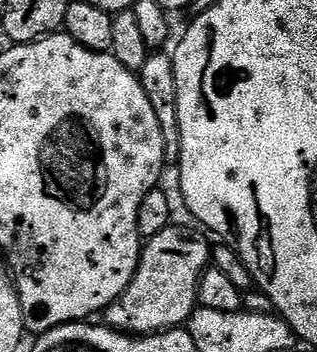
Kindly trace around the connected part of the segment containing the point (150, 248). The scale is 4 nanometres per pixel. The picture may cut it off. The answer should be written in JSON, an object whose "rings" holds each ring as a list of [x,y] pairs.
{"rings":[[[173,224],[162,232],[158,232],[158,236],[147,239],[143,243],[140,263],[136,274],[132,277],[132,283],[124,289],[122,296],[116,302],[111,302],[107,310],[103,311],[103,321],[112,329],[133,336],[159,334],[166,330],[183,327],[198,308],[196,301],[198,284],[200,277],[210,265],[210,242],[207,242],[209,239],[203,233],[200,234],[195,234],[194,231],[187,230],[179,224]]]}

